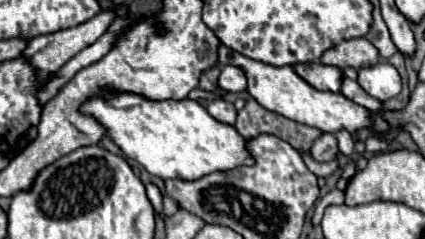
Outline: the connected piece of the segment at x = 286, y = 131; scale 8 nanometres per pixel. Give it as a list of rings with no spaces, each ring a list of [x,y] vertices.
[[[250,98],[246,102],[246,106],[238,112],[238,120],[236,120],[234,128],[246,140],[256,138],[260,134],[272,134],[272,136],[288,142],[296,152],[300,152],[300,156],[306,162],[306,166],[316,176],[322,176],[322,170],[318,170],[318,166],[312,166],[314,160],[310,156],[310,146],[322,136],[322,130],[304,126],[300,122],[288,120],[288,118],[284,118],[280,114],[274,114],[274,112],[262,108],[254,98]]]

